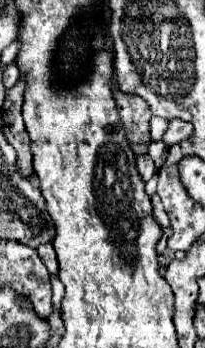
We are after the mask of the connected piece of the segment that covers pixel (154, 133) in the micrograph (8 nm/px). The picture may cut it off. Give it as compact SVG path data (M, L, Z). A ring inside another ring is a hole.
M153 116L151 118L151 138L157 142L157 140L161 140L161 136L163 136L163 132L167 130L167 124L169 122L165 122L163 118L157 118L157 116Z

